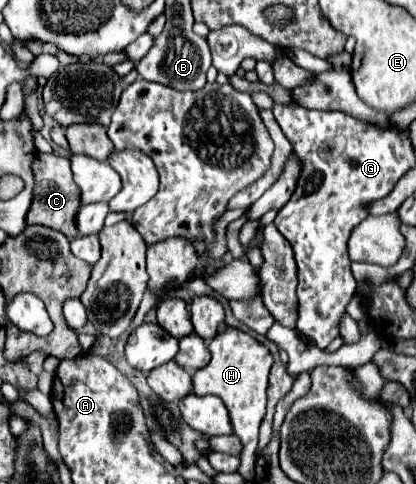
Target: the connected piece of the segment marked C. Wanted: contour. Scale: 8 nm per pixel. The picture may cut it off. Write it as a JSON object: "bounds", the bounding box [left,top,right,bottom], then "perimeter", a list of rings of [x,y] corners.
{"bounds":[26,154,80,240],"perimeter":[[[38,154],[38,158],[32,162],[32,170],[34,170],[34,202],[26,216],[26,224],[48,226],[52,230],[62,232],[68,240],[76,238],[78,230],[74,220],[80,208],[80,190],[72,176],[70,158],[58,154]]]}

